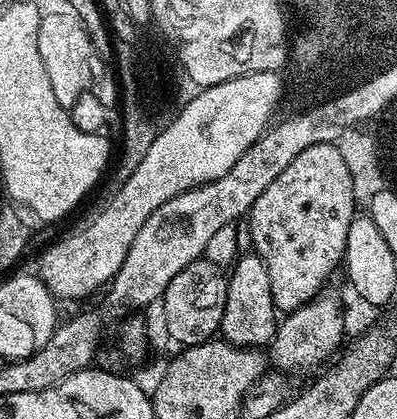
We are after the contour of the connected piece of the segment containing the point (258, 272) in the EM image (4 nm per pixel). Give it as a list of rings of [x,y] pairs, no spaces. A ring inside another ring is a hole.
[[[255,252],[246,253],[237,256],[227,274],[225,310],[222,311],[218,333],[223,340],[232,345],[254,349],[267,346],[271,342],[278,324],[278,310],[274,303],[274,295],[270,291],[270,275],[266,272],[266,263],[256,256]]]

